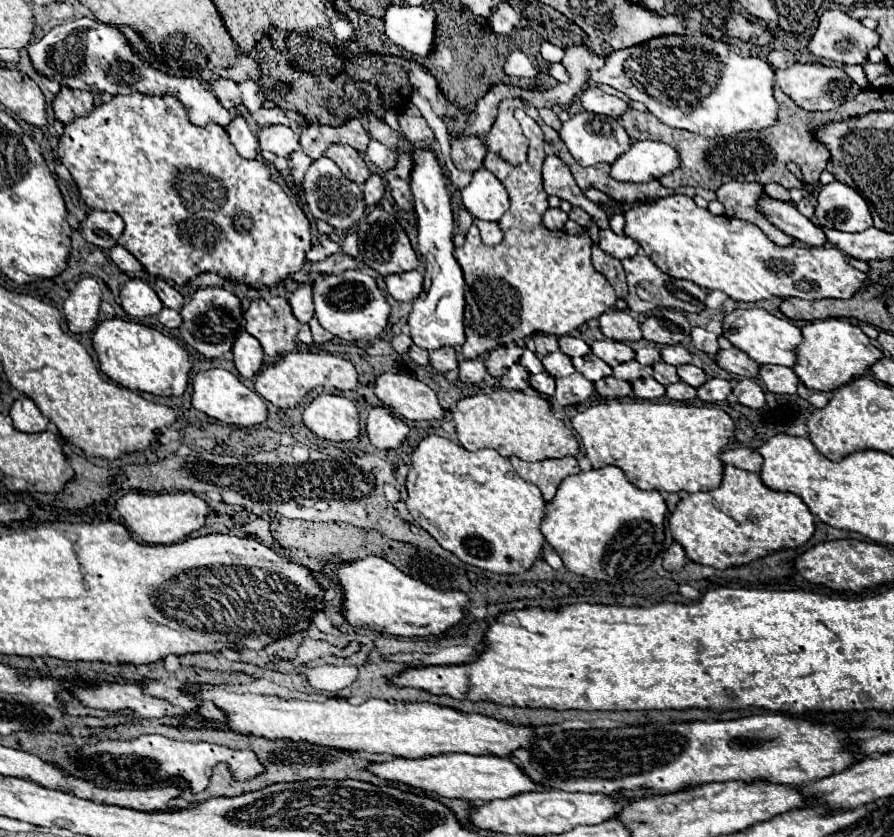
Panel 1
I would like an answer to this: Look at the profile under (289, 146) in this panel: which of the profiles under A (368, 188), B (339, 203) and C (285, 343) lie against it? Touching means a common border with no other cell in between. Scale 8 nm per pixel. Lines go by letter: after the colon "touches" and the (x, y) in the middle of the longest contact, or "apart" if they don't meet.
A: apart
B: apart
C: apart

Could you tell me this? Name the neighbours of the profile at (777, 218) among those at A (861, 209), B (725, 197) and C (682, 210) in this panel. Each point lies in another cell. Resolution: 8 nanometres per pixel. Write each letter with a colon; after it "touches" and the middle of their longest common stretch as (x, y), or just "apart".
A: touches (818, 223)
B: touches (773, 223)
C: touches (810, 245)

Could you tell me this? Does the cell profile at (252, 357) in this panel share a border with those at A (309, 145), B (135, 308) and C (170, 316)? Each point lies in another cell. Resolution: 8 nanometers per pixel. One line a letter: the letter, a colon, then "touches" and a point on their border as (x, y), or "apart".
A: apart
B: apart
C: apart

